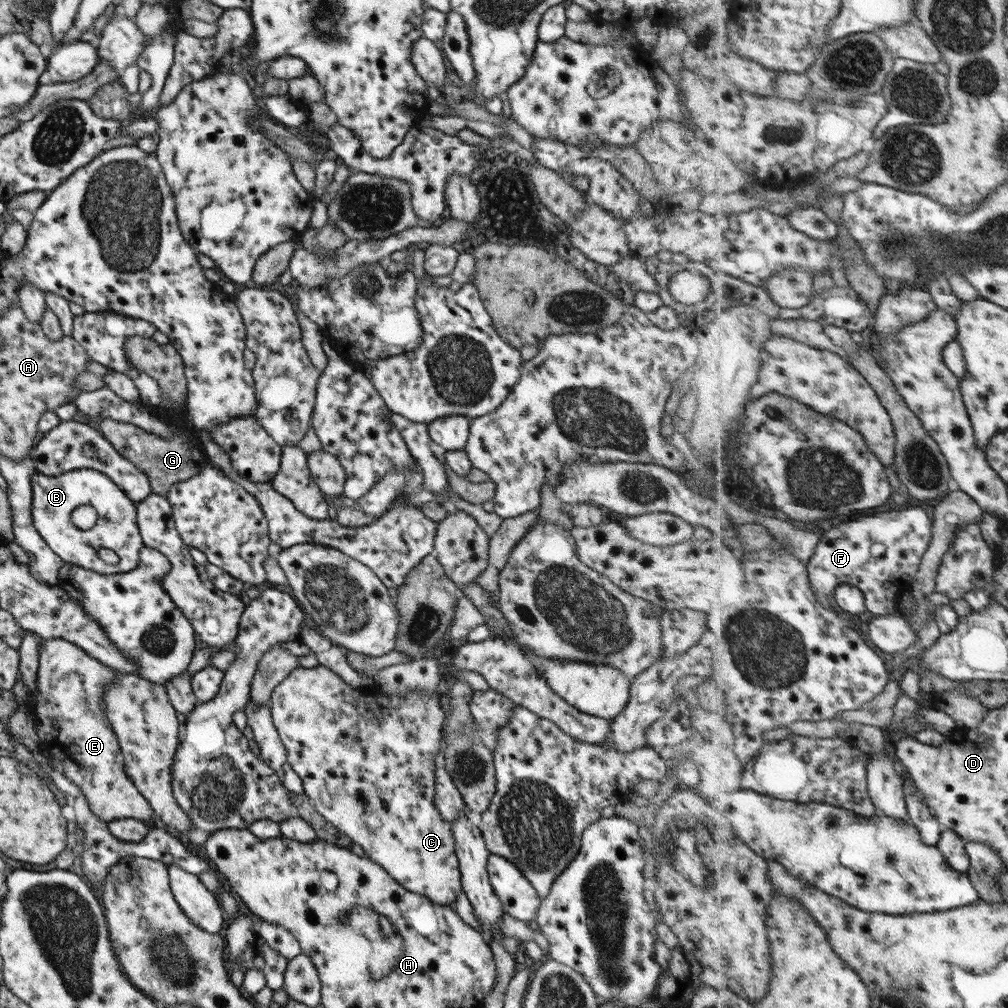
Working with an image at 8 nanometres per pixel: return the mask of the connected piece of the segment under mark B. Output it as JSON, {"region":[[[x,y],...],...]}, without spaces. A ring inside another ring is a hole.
{"region":[[[83,468],[71,470],[70,472],[60,474],[58,477],[46,477],[40,472],[34,472],[32,476],[33,501],[31,516],[33,526],[42,535],[48,547],[57,556],[60,556],[62,561],[96,571],[100,574],[125,573],[129,570],[134,570],[138,566],[139,553],[144,544],[137,524],[137,503],[128,498],[117,484],[108,478],[108,475],[94,469]],[[84,504],[94,506],[98,512],[98,521],[90,530],[75,528],[74,524],[70,521],[72,512],[78,506],[83,506]],[[101,548],[113,550],[120,557],[120,562],[117,564],[107,564],[100,560],[98,551]]]}

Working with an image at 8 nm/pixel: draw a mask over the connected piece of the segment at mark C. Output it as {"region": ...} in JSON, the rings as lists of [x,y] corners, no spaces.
{"region":[[[324,665],[314,668],[298,667],[292,670],[284,680],[274,688],[269,700],[269,708],[274,726],[287,750],[287,762],[302,779],[304,794],[308,796],[312,805],[328,822],[332,824],[346,836],[350,837],[353,844],[360,844],[365,850],[365,856],[372,862],[382,866],[396,882],[399,882],[410,892],[421,894],[430,901],[442,906],[451,906],[458,895],[463,892],[461,887],[461,872],[459,860],[455,852],[454,832],[452,825],[442,818],[440,811],[434,802],[436,786],[436,766],[434,762],[436,754],[444,749],[443,728],[445,727],[445,714],[442,712],[440,701],[441,692],[436,694],[394,694],[394,692],[384,692],[382,688],[367,689],[359,691],[347,684],[342,677],[328,669]]]}

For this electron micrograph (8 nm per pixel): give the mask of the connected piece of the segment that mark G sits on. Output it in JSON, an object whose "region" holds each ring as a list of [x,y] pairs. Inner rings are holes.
{"region":[[[103,420],[100,424],[100,432],[104,434],[104,438],[108,439],[108,442],[112,442],[112,446],[124,458],[148,475],[152,491],[164,497],[168,495],[174,484],[193,478],[209,465],[206,458],[202,456],[202,452],[196,452],[196,448],[188,446],[188,442],[184,442],[180,435],[164,438],[140,426],[112,420]]]}

